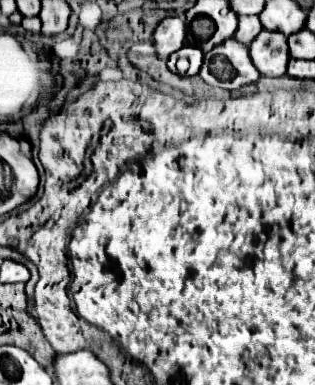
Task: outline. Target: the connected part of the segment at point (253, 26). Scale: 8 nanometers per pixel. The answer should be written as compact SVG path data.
M238 16L238 28L232 38L236 38L238 42L244 42L248 46L260 30L262 30L262 24L260 24L258 16Z

